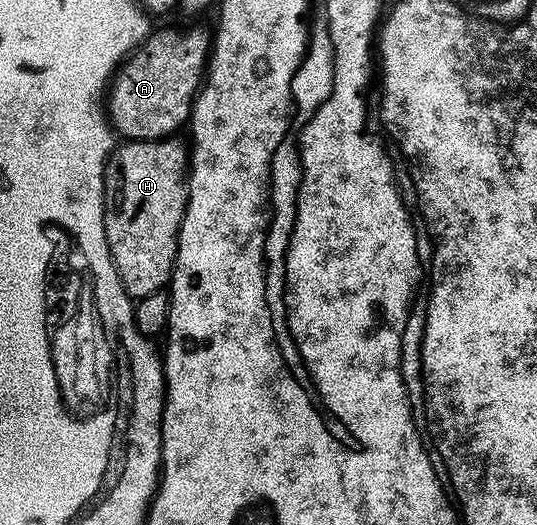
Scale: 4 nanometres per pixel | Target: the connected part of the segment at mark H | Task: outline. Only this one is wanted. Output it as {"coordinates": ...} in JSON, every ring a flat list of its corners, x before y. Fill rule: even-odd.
{"coordinates":[[174,137,164,138,162,142,136,142,127,140,122,143,112,153,107,160,104,176,104,220,103,231,105,232,106,248,111,254,113,260,114,275,121,280,125,292,130,298,137,299,141,296,149,296,153,292,164,289,171,281,171,271,175,268,175,252,179,248,179,225,183,222,183,213,187,211,187,177,189,174,189,150,186,145,183,146]]}

